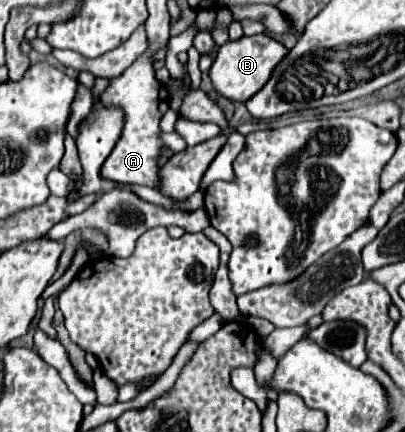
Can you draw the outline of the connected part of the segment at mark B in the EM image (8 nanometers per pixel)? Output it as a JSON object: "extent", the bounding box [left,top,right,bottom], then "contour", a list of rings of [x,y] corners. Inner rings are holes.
{"extent":[210,34,288,102],"contour":[[[266,34],[242,36],[240,40],[226,42],[218,50],[216,60],[214,60],[212,68],[210,68],[212,84],[214,84],[214,88],[218,90],[220,96],[224,96],[228,100],[246,102],[268,82],[272,70],[280,64],[284,54],[288,54],[288,50],[280,42],[276,42],[274,38],[270,38]]]}

